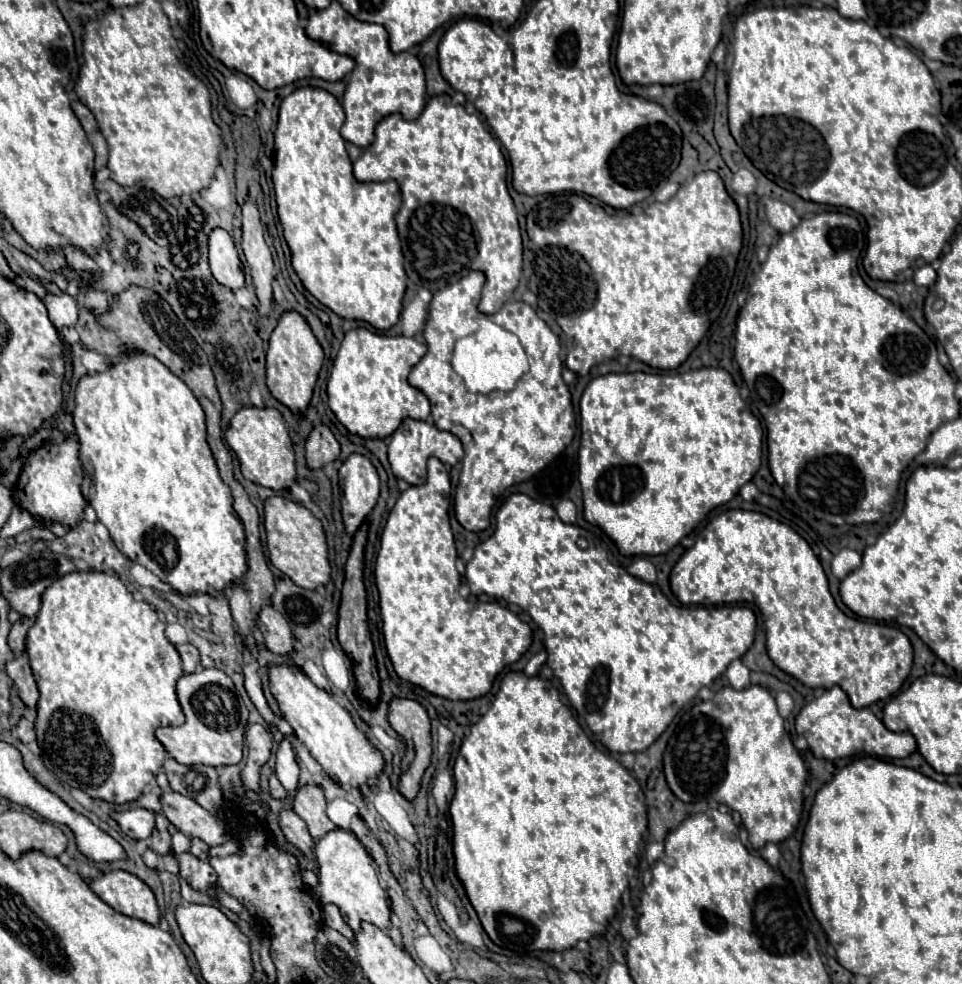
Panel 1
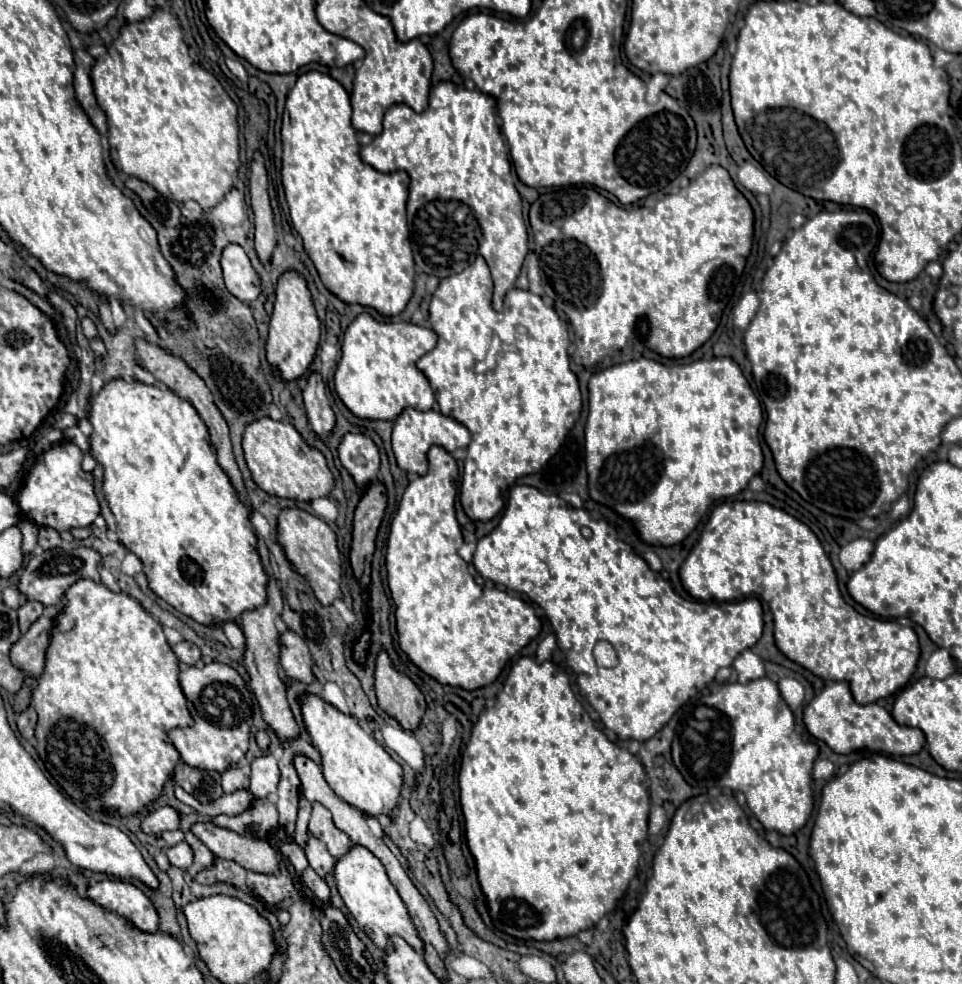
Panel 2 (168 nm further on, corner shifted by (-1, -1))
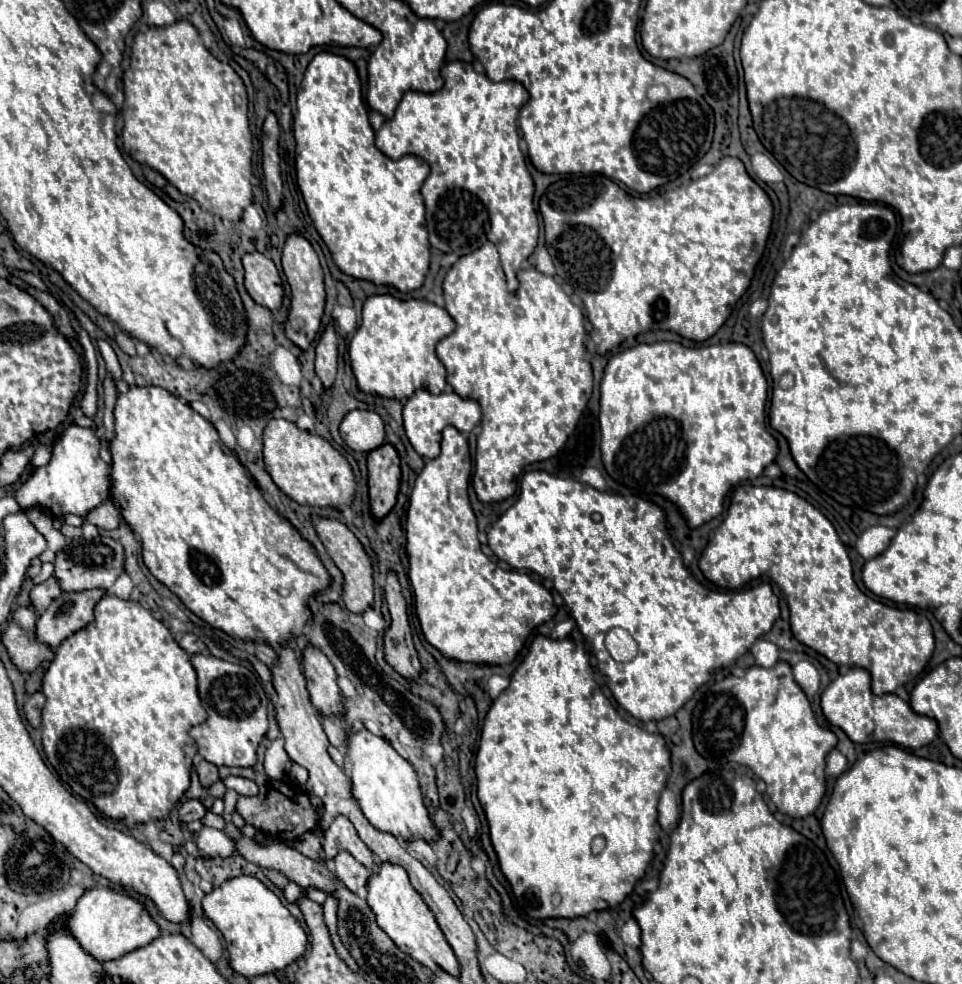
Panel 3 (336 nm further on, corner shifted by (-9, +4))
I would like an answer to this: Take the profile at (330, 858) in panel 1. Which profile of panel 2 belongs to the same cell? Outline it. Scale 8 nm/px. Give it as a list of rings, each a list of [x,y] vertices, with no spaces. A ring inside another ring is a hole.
[[[354,846],[344,858],[338,860],[334,876],[338,880],[338,892],[346,904],[346,908],[354,914],[360,928],[372,938],[372,942],[382,950],[392,950],[392,936],[404,938],[416,952],[424,950],[424,942],[420,940],[416,926],[406,910],[406,904],[398,896],[394,884],[388,880],[388,874],[382,862],[366,848]]]

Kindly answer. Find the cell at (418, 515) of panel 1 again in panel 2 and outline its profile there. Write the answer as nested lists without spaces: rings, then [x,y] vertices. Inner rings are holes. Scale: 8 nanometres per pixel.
[[[432,446],[430,452],[428,452],[428,474],[412,480],[408,484],[408,488],[404,490],[402,494],[402,500],[400,500],[400,506],[398,506],[398,512],[392,520],[392,526],[390,526],[390,536],[388,536],[388,552],[386,552],[386,570],[388,570],[388,586],[390,586],[390,592],[392,592],[392,600],[396,602],[396,628],[398,628],[398,636],[400,636],[400,648],[410,656],[410,660],[422,670],[426,672],[428,676],[432,676],[434,680],[438,680],[440,684],[450,684],[450,686],[460,686],[464,690],[476,690],[480,686],[486,686],[486,684],[492,684],[498,674],[502,672],[504,664],[516,656],[516,652],[520,652],[534,636],[538,636],[542,624],[540,624],[540,618],[536,616],[534,608],[524,602],[520,596],[514,596],[506,590],[502,592],[490,592],[490,600],[488,596],[484,594],[484,586],[476,582],[476,578],[470,574],[468,570],[468,564],[458,556],[458,548],[462,546],[462,530],[460,530],[460,524],[456,520],[456,510],[454,510],[454,500],[456,500],[456,484],[458,484],[458,464],[454,460],[454,456],[444,450],[442,446]]]

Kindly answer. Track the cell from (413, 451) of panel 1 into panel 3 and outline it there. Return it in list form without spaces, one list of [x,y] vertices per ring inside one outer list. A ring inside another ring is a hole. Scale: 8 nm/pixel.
[[[420,389],[404,405],[404,431],[406,431],[406,437],[412,443],[414,451],[424,459],[436,459],[438,457],[444,427],[452,425],[460,433],[470,433],[476,427],[476,423],[480,423],[480,405],[476,401],[462,399],[452,391],[432,395],[432,393]]]

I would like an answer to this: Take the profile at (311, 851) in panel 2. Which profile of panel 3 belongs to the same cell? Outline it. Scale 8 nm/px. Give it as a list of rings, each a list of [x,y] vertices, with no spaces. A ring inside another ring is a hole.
[[[338,851],[338,855],[334,857],[334,873],[350,891],[364,887],[370,875],[370,871],[362,867],[348,851]]]

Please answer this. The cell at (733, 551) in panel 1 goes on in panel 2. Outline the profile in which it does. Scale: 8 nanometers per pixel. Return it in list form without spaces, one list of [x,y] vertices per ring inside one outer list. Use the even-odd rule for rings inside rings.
[[[726,500],[724,504],[718,504],[710,514],[708,524],[704,526],[700,542],[684,560],[680,578],[684,588],[694,598],[704,602],[742,600],[746,596],[764,598],[770,604],[774,616],[776,646],[790,660],[808,668],[820,678],[850,682],[852,696],[858,704],[870,704],[880,698],[892,696],[906,686],[916,670],[916,662],[920,656],[916,632],[910,626],[898,624],[896,620],[878,620],[872,616],[864,616],[850,604],[846,604],[838,590],[834,566],[816,534],[804,522],[766,502]]]

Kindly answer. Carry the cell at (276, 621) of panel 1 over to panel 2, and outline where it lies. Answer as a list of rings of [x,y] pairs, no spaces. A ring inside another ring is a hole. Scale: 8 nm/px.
[[[284,632],[280,634],[282,640],[282,656],[280,656],[280,664],[286,672],[288,678],[304,682],[304,684],[312,684],[314,678],[314,662],[310,656],[310,650],[306,646],[306,642],[300,636],[294,636],[294,632]]]

